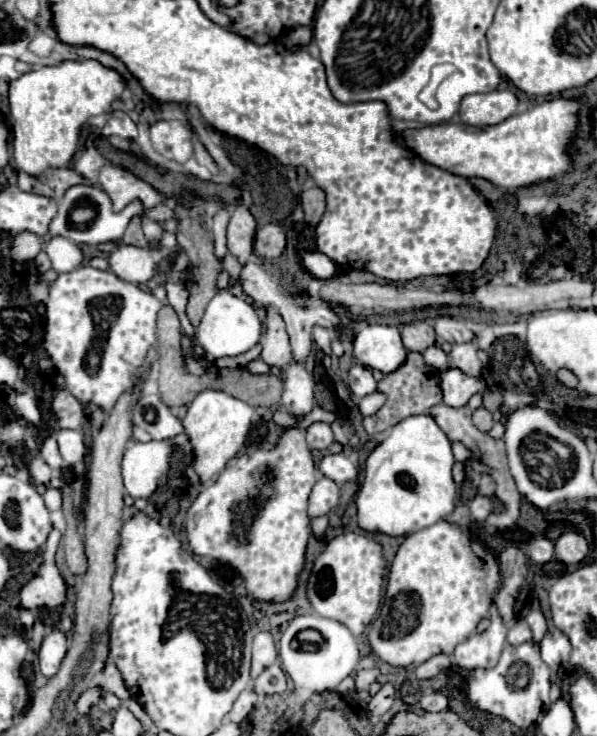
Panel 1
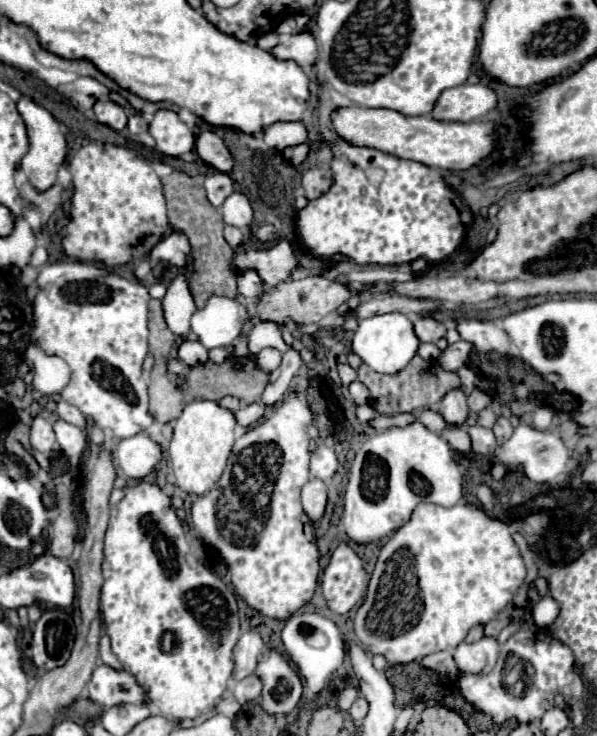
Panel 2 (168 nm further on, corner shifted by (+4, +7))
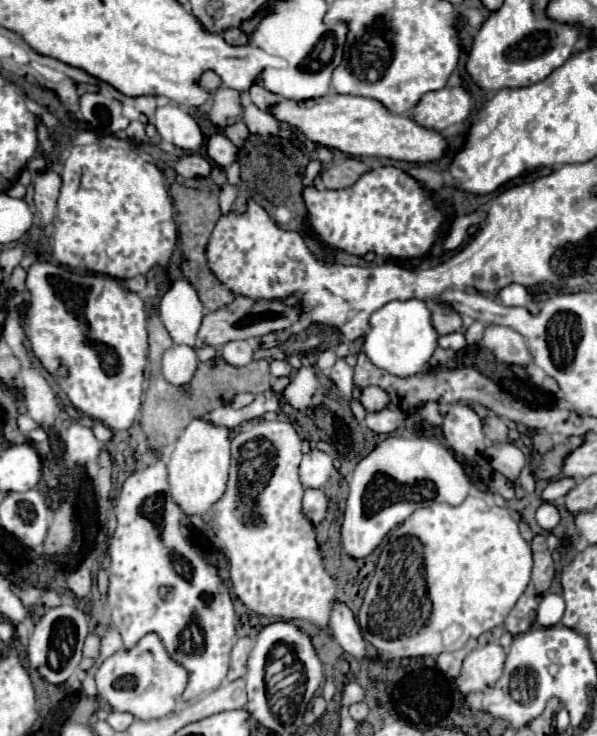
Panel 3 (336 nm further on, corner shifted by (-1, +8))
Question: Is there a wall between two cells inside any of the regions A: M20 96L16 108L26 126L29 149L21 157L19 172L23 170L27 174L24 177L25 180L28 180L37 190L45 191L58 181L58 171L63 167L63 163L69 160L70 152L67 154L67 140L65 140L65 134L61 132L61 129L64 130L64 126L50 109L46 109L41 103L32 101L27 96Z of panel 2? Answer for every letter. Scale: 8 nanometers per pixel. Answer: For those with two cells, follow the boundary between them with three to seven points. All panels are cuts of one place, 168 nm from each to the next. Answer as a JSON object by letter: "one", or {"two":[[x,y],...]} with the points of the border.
{"A":"one"}

